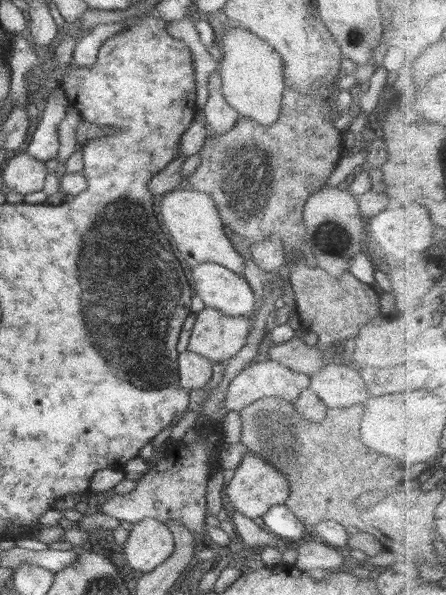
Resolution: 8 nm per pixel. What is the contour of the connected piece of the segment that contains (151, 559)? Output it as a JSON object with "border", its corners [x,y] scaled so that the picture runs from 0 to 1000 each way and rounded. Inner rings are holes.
{"border":[[[332,869],[303,877],[274,916],[294,961],[336,961],[390,928],[386,896],[370,879]]]}

